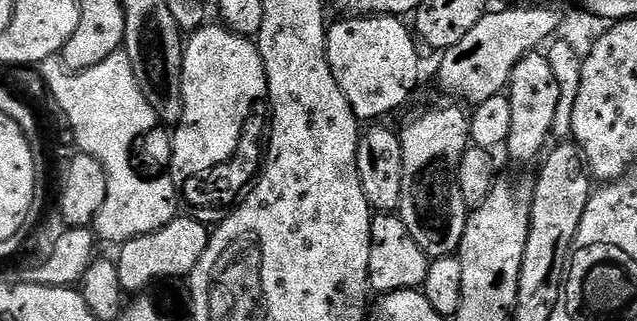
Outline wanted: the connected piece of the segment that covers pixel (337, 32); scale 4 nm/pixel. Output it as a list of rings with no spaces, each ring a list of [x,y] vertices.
[[[356,16],[347,20],[351,21],[339,21],[327,30],[325,51],[329,71],[337,87],[341,87],[341,95],[345,95],[353,115],[360,122],[371,123],[401,108],[410,99],[419,81],[416,42],[398,17]]]

